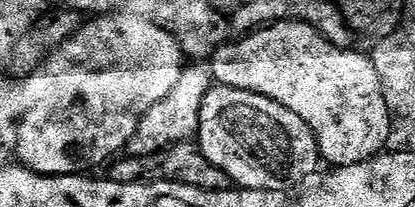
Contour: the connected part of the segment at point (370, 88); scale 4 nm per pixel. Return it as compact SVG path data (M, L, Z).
M280 20L265 28L247 33L246 36L221 45L209 60L209 71L216 85L236 88L253 94L261 94L281 106L285 106L315 137L319 155L328 165L336 168L353 166L357 162L372 160L384 151L391 129L391 115L385 106L377 70L371 64L370 55L350 52L329 44L318 28L298 20Z

